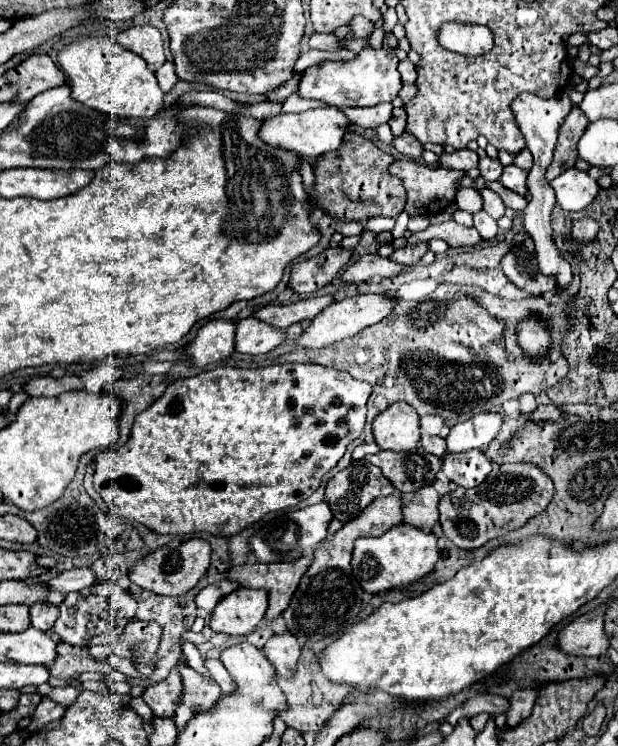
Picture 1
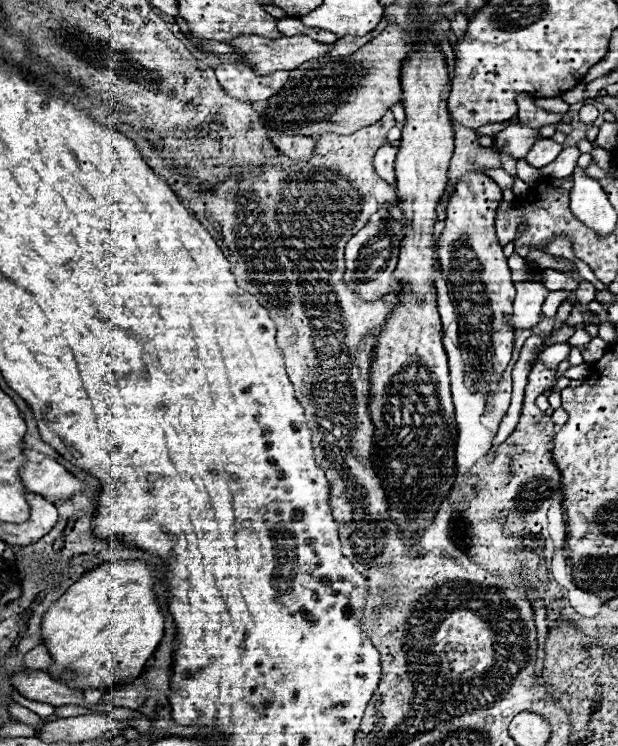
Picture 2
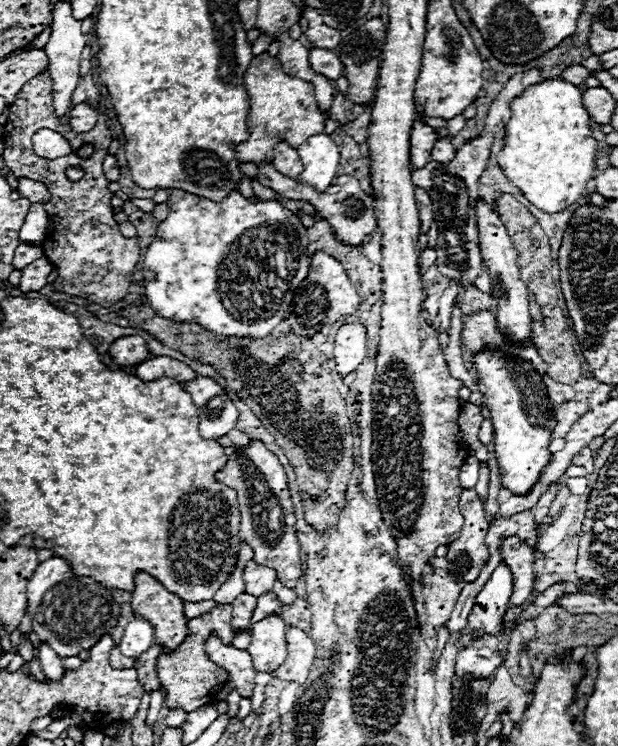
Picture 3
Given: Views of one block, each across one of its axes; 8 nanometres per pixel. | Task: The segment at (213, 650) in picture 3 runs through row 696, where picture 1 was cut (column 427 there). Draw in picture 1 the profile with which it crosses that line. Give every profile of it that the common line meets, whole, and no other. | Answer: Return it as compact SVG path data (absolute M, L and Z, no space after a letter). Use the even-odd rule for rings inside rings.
M420 242L420 244L412 244L412 246L406 246L406 248L398 248L392 252L392 260L402 264L402 266L414 266L428 250L428 244L426 242Z

